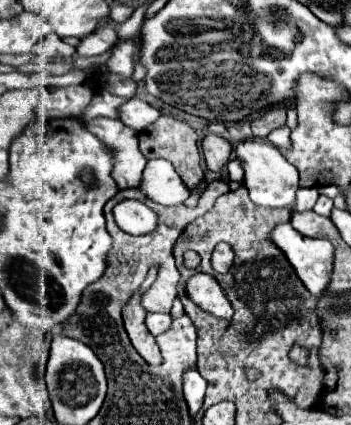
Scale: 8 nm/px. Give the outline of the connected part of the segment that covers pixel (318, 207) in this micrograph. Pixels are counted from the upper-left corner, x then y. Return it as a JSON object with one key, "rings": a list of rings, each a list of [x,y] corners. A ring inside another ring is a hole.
{"rings":[[[319,195],[319,199],[317,199],[317,203],[315,203],[313,211],[315,211],[315,213],[319,213],[319,215],[329,217],[331,209],[333,209],[333,201],[331,201],[329,197],[325,197],[325,195]]]}

